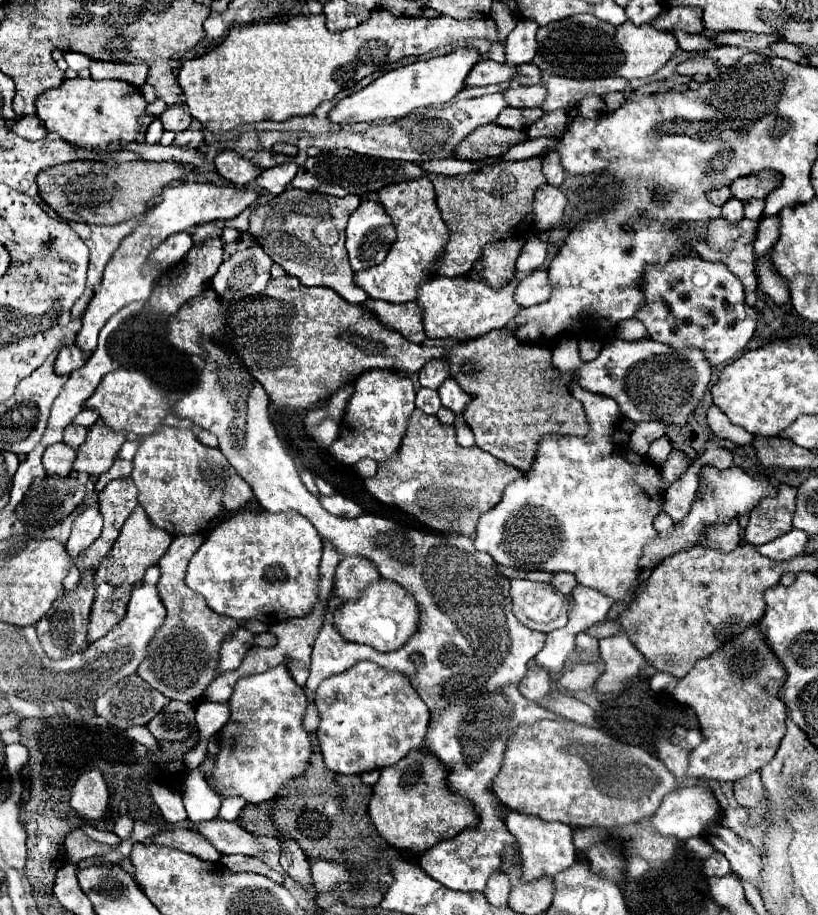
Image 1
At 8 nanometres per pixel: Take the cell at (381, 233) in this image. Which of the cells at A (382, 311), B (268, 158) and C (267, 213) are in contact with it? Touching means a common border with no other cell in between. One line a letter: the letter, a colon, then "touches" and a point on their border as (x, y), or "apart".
A: apart
B: apart
C: touches (345, 239)

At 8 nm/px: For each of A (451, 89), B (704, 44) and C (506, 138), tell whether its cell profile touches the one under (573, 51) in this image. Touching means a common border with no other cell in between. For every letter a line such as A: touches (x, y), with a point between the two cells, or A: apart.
A: apart
B: touches (675, 38)
C: apart

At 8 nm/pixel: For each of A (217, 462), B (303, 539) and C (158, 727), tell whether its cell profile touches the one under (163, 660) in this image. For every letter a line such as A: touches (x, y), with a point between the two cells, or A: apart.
A: touches (184, 534)
B: touches (201, 595)
C: touches (182, 701)

